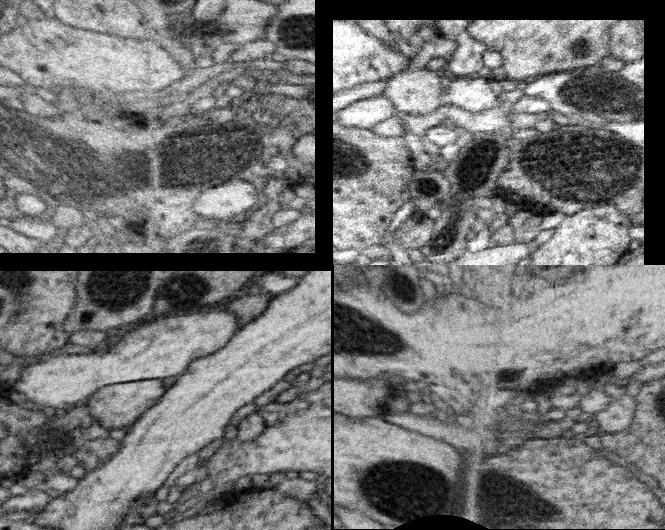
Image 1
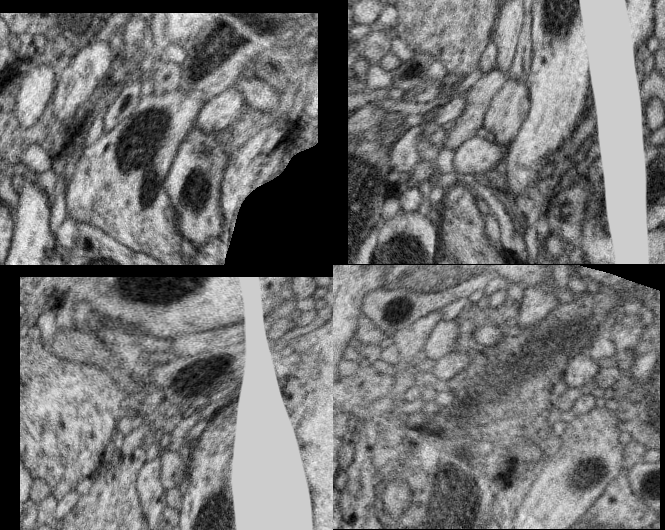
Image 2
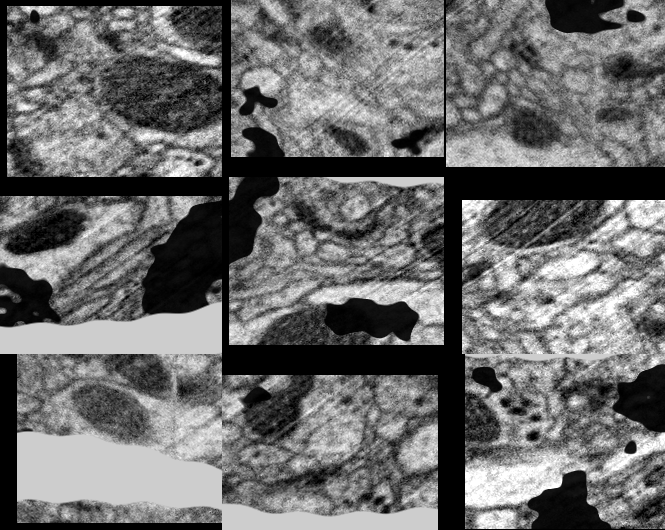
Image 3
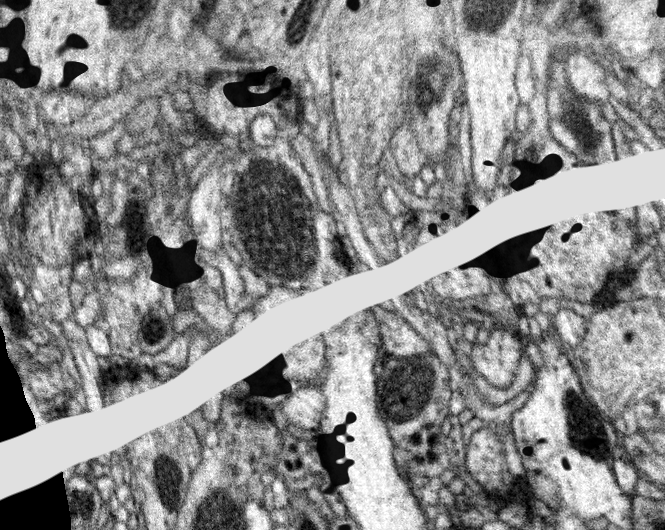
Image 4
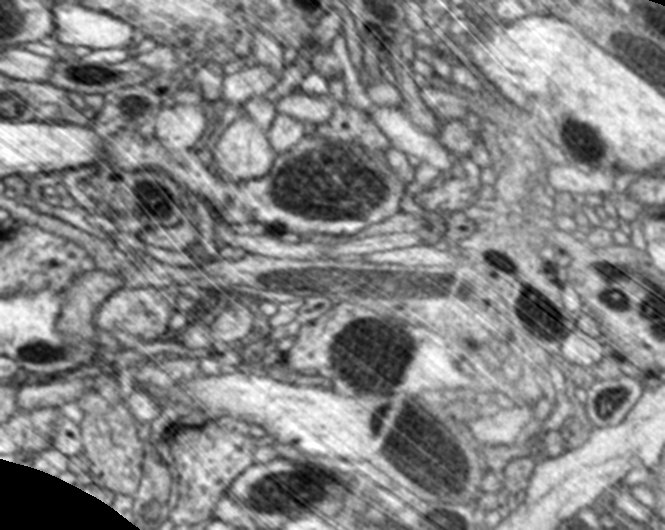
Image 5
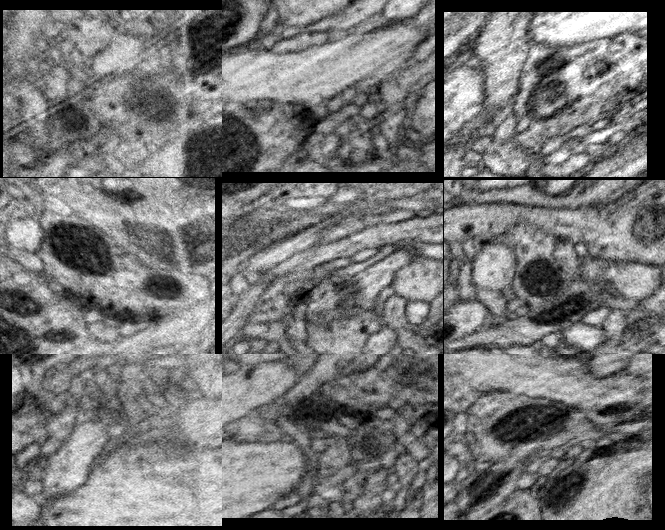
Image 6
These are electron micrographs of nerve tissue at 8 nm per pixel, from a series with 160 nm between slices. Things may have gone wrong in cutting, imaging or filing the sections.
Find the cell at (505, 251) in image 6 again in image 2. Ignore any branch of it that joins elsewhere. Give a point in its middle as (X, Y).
(476, 155)

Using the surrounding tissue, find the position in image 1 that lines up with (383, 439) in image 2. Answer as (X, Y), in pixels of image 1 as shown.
(171, 238)

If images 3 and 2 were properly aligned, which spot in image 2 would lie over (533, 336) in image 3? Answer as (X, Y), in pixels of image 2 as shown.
(127, 470)

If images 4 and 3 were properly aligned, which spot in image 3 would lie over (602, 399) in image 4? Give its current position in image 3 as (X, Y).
(23, 210)

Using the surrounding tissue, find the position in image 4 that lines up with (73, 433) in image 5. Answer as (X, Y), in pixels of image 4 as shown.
(654, 387)

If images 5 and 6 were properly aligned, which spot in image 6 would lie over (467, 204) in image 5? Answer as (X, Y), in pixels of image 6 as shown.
(232, 344)

